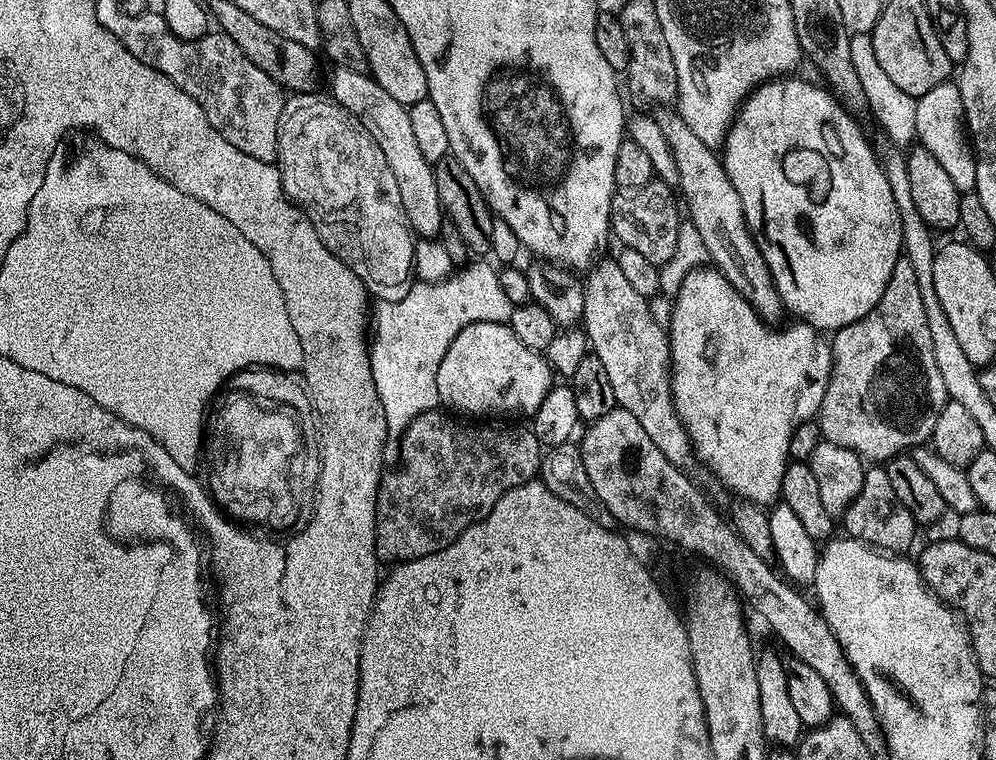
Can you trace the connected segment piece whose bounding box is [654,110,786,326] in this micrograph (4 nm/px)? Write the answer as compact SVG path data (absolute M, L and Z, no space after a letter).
M660 110L654 117L661 126L678 166L678 190L686 207L687 219L698 228L699 237L706 244L709 261L716 271L727 278L730 286L738 290L741 298L747 300L765 324L775 326L780 319L785 319L784 303L762 258L757 237L748 228L742 200L738 198L738 192L726 174L723 159L713 148L706 146L706 142L702 142L702 138L698 138L690 126L686 126L679 111Z

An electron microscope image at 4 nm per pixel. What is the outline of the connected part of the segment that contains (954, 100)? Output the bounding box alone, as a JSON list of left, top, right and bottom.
[916,82,978,194]

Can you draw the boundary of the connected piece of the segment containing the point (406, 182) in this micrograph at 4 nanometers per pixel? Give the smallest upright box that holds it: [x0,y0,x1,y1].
[330,67,446,238]

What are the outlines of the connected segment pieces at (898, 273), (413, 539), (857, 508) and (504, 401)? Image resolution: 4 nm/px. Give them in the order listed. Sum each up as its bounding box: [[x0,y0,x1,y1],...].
[[818,258,949,462],[374,410,542,566],[842,466,918,554],[438,322,554,418]]

